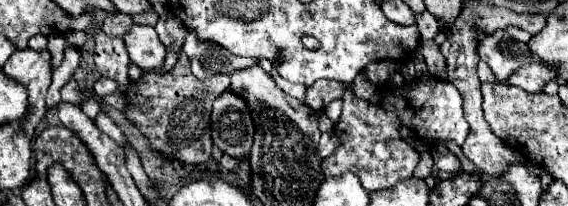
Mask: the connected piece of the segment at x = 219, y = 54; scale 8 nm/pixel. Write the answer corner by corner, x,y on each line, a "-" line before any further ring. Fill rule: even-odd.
192,33
186,35
184,41
184,53
190,57
192,73
198,79
206,79
218,73
230,75
236,69
244,69
248,65
258,65
258,59
244,59
238,55
228,53
226,49
220,49
216,45
200,45

